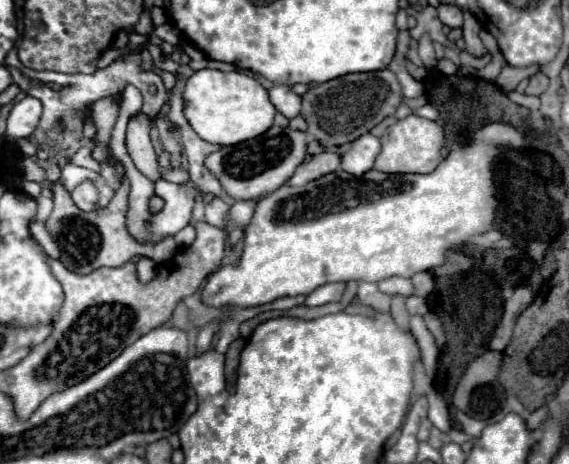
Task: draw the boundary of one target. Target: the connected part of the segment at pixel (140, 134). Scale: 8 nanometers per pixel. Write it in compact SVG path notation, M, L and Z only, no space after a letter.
M136 114L130 118L128 132L126 132L126 146L128 146L128 152L134 160L134 164L138 165L138 169L139 165L149 165L149 179L152 180L152 176L160 178L158 158L156 158L150 137L150 118L148 116Z

